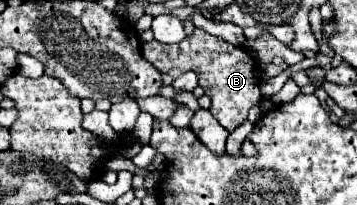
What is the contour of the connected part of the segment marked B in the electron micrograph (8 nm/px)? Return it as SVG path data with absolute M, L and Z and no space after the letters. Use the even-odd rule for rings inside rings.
M195 28L191 36L177 44L161 44L157 40L147 42L141 46L141 54L145 60L149 60L159 72L171 74L177 78L183 72L195 72L199 76L199 86L205 90L205 94L211 98L211 114L225 126L227 132L233 132L239 124L247 120L247 112L251 106L257 106L261 102L259 92L259 76L257 76L257 62L243 46L233 46L217 36L207 34L201 28Z

